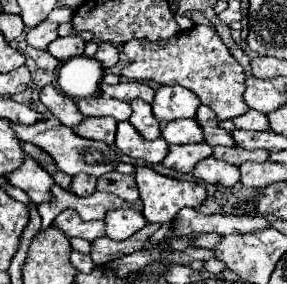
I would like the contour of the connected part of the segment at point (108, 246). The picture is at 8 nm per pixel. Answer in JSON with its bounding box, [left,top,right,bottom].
[90,224,162,266]

